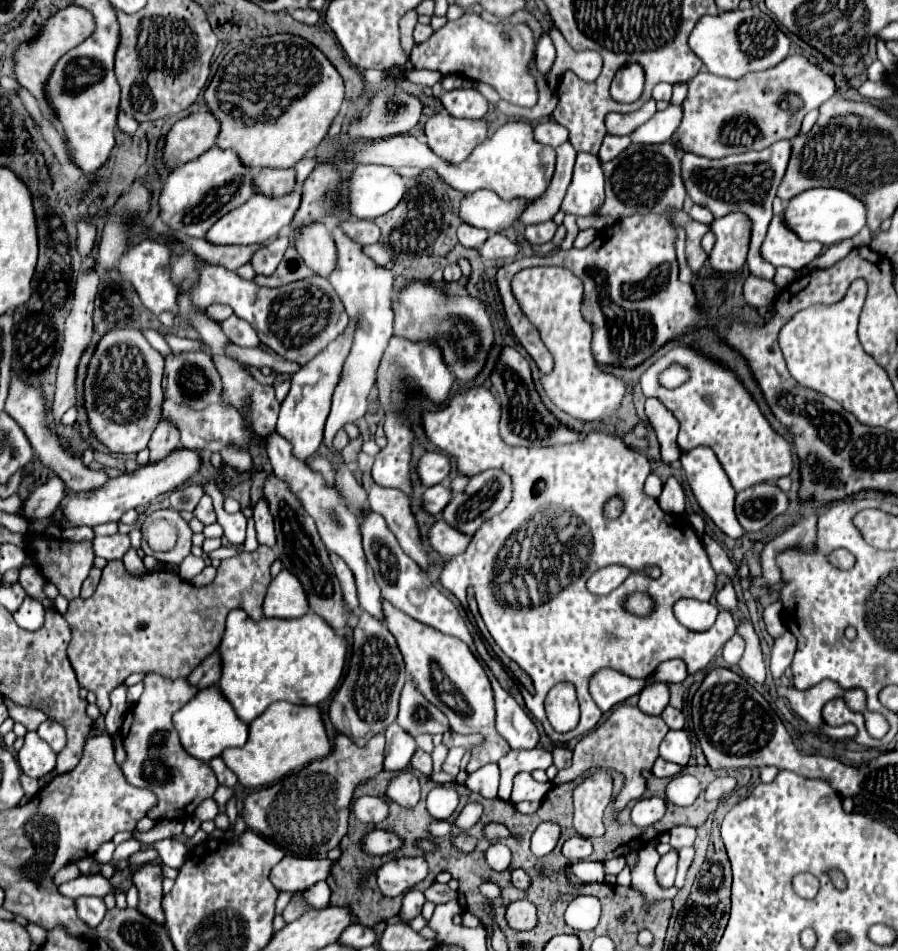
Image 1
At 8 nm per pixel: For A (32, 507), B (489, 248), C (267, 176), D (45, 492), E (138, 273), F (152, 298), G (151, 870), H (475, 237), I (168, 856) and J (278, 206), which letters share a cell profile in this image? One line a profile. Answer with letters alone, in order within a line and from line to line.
A D
B
C
E F
G
H
I
J

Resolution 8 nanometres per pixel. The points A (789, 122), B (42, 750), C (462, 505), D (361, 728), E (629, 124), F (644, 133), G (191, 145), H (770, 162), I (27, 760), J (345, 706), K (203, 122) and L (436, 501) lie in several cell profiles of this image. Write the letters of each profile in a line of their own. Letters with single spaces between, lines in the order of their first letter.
A
B I
C
D J
E
F
G K
H
L

